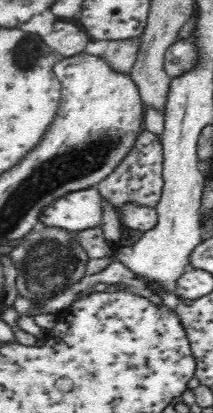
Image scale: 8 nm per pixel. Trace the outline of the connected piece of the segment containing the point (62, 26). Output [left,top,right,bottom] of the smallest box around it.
[44,21,92,57]

